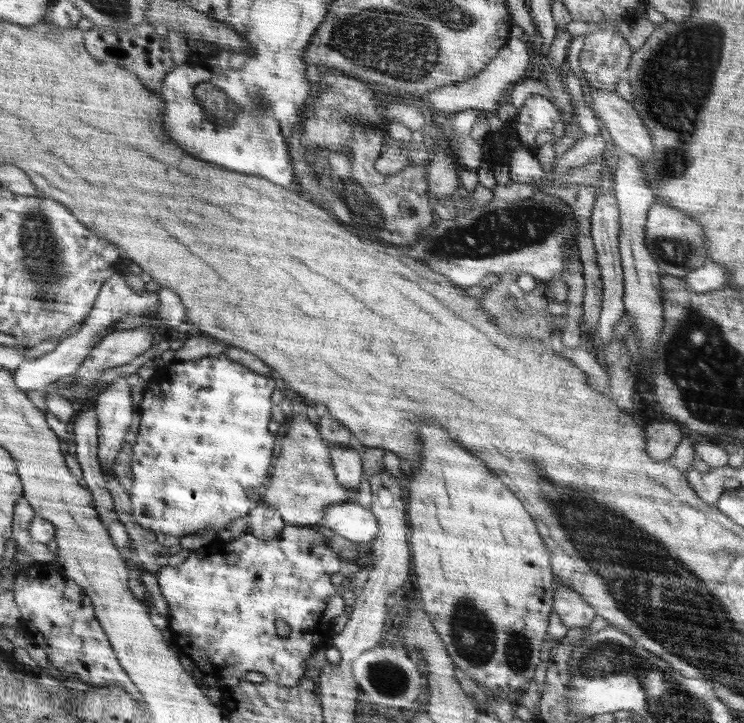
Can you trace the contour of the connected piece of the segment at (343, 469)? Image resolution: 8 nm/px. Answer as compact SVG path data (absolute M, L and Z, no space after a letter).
M333 446L329 454L339 483L353 492L348 502L357 502L356 492L363 477L363 462L358 451L350 447Z

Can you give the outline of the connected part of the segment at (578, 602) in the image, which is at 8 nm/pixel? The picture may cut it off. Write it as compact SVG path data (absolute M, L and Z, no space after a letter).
M560 582L554 597L554 610L568 630L588 628L596 615L592 608L578 592Z

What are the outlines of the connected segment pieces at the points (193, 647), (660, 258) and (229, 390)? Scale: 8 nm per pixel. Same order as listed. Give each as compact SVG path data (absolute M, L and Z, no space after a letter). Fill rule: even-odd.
M298 525L285 526L277 539L265 540L256 538L252 533L247 532L245 535L240 535L231 541L220 541L218 538L210 541L207 545L201 546L196 550L192 550L188 555L188 558L184 560L184 563L178 567L172 567L169 564L160 570L160 573L156 574L157 582L162 596L168 602L170 609L170 618L168 619L169 631L171 632L172 640L178 645L178 650L184 656L190 657L193 660L194 666L201 670L204 675L210 675L214 677L224 676L236 676L240 680L244 680L247 672L260 672L264 675L266 681L276 682L281 686L296 686L300 682L300 678L304 676L304 662L310 659L314 648L326 648L328 640L333 638L331 633L334 619L342 616L344 612L344 598L336 592L334 584L332 584L332 574L334 572L348 572L348 576L352 576L352 572L358 573L360 566L356 564L350 564L346 560L342 560L336 552L332 552L328 546L326 546L326 540L314 532L312 528L298 528ZM276 618L282 618L284 622L288 624L291 631L288 637L278 638L276 636L276 624L274 620Z
M655 202L650 206L645 226L645 245L655 258L661 273L682 279L689 273L688 270L696 270L702 264L710 262L700 230L702 226L688 214L666 206L664 202Z
M224 354L206 356L206 358L196 360L173 361L162 370L157 369L146 386L138 391L137 400L137 407L141 409L140 434L137 434L133 446L132 472L134 482L129 497L133 508L133 517L142 528L149 532L162 532L181 539L188 534L194 534L194 530L214 530L218 532L229 528L232 520L246 517L253 508L256 508L261 500L262 489L269 484L267 478L272 472L272 446L274 446L275 433L268 432L268 422L270 422L270 406L272 406L270 396L272 396L274 388L276 388L274 380L244 368L238 362L232 362Z

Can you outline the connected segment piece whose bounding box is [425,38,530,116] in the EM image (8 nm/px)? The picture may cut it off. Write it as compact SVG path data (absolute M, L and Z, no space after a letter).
M511 38L508 45L504 46L494 57L482 73L474 76L468 81L442 89L434 90L425 95L428 101L437 109L448 116L466 109L482 110L486 116L495 115L501 110L502 96L510 90L514 84L521 82L525 78L525 73L529 66L528 57L529 41L525 38Z

